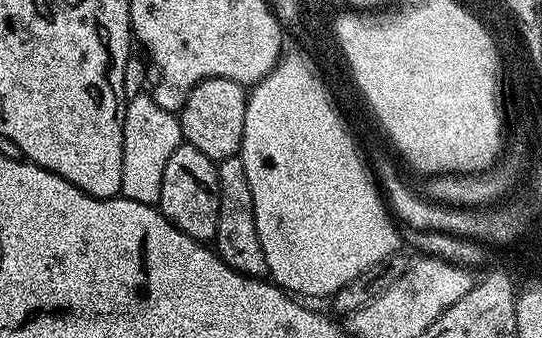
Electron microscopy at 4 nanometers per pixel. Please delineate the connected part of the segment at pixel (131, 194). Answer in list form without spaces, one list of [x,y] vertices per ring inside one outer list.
[[[152,95],[137,96],[125,105],[123,122],[123,182],[120,195],[139,204],[161,203],[163,190],[163,169],[167,166],[170,145],[157,144],[157,116],[159,109]]]

